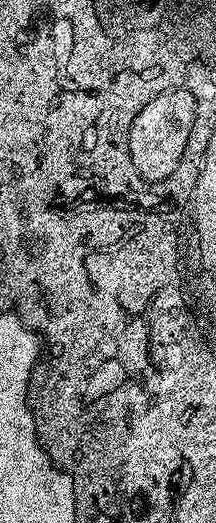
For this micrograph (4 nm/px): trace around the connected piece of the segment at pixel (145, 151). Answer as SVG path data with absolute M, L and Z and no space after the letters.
M185 88L175 89L174 92L174 98L159 96L148 100L148 104L144 104L144 108L136 116L136 120L132 120L128 152L133 158L136 172L140 172L146 184L162 184L167 181L171 169L180 164L184 148L188 148L188 140L192 136L196 116L192 92Z

